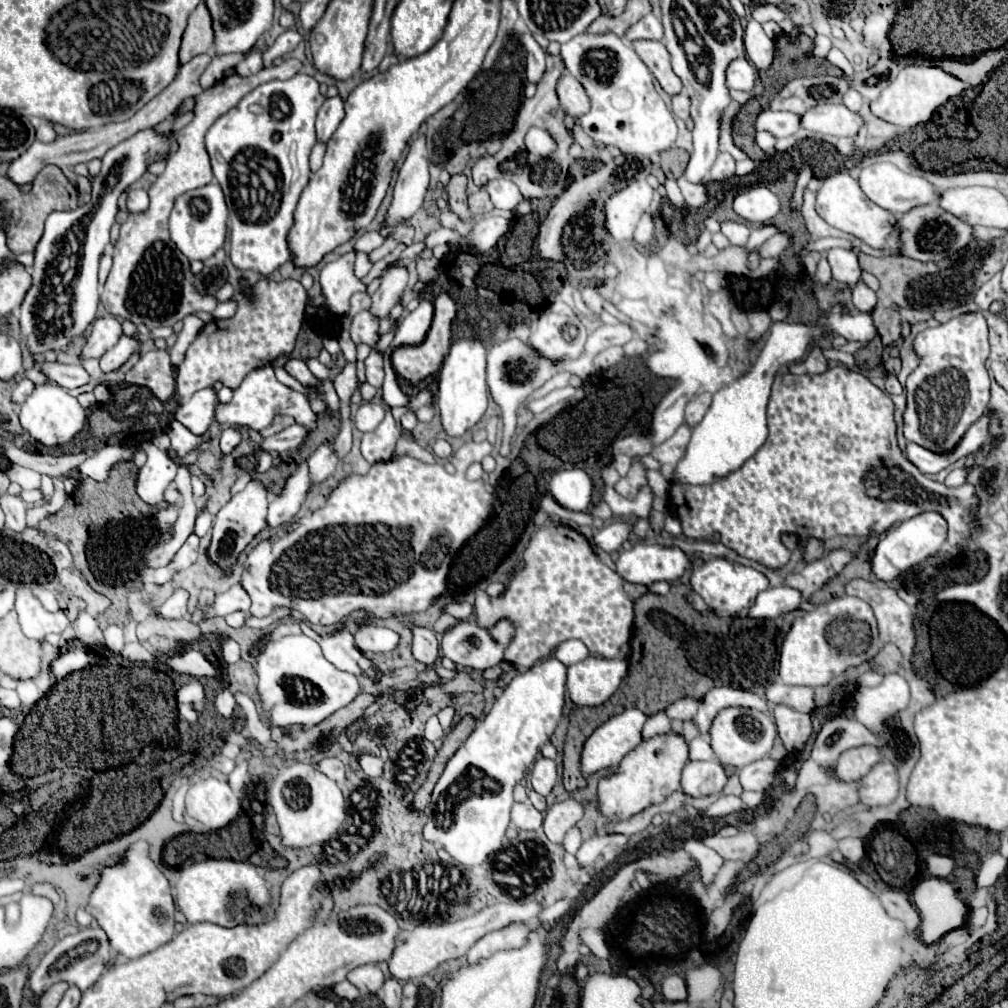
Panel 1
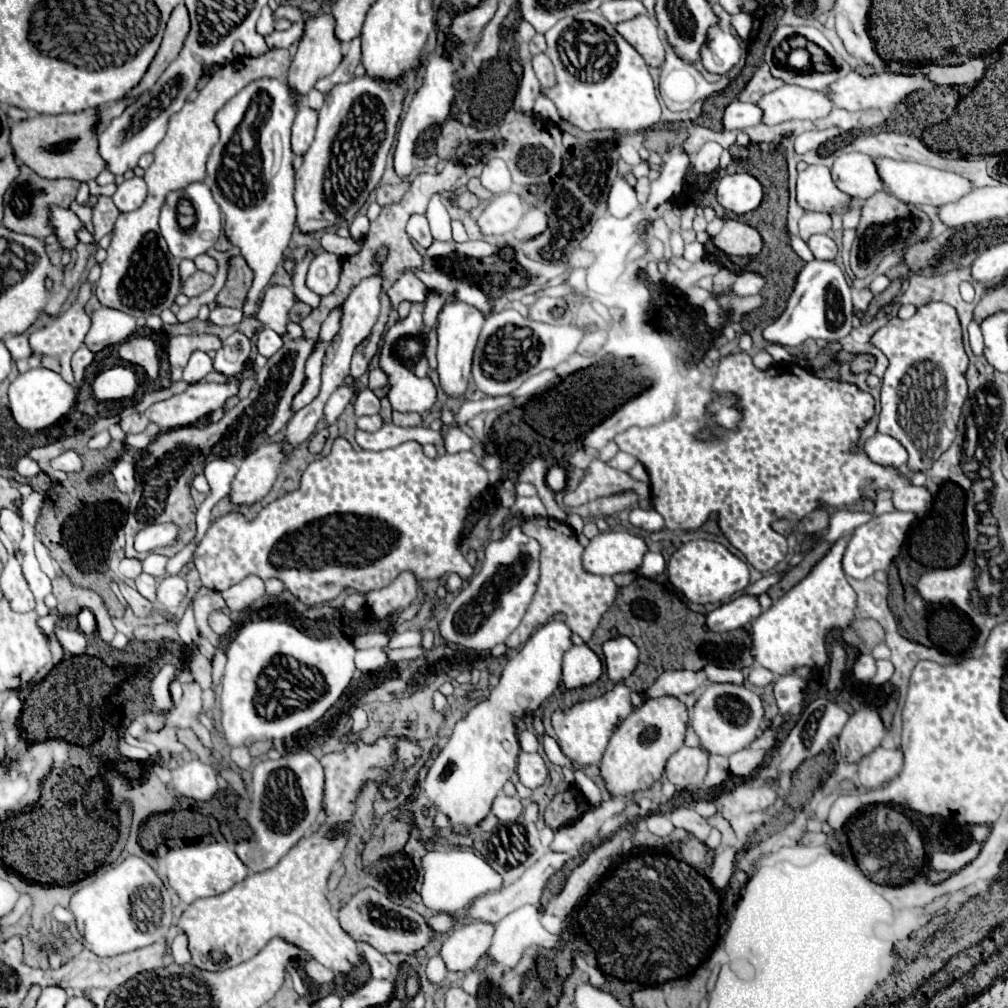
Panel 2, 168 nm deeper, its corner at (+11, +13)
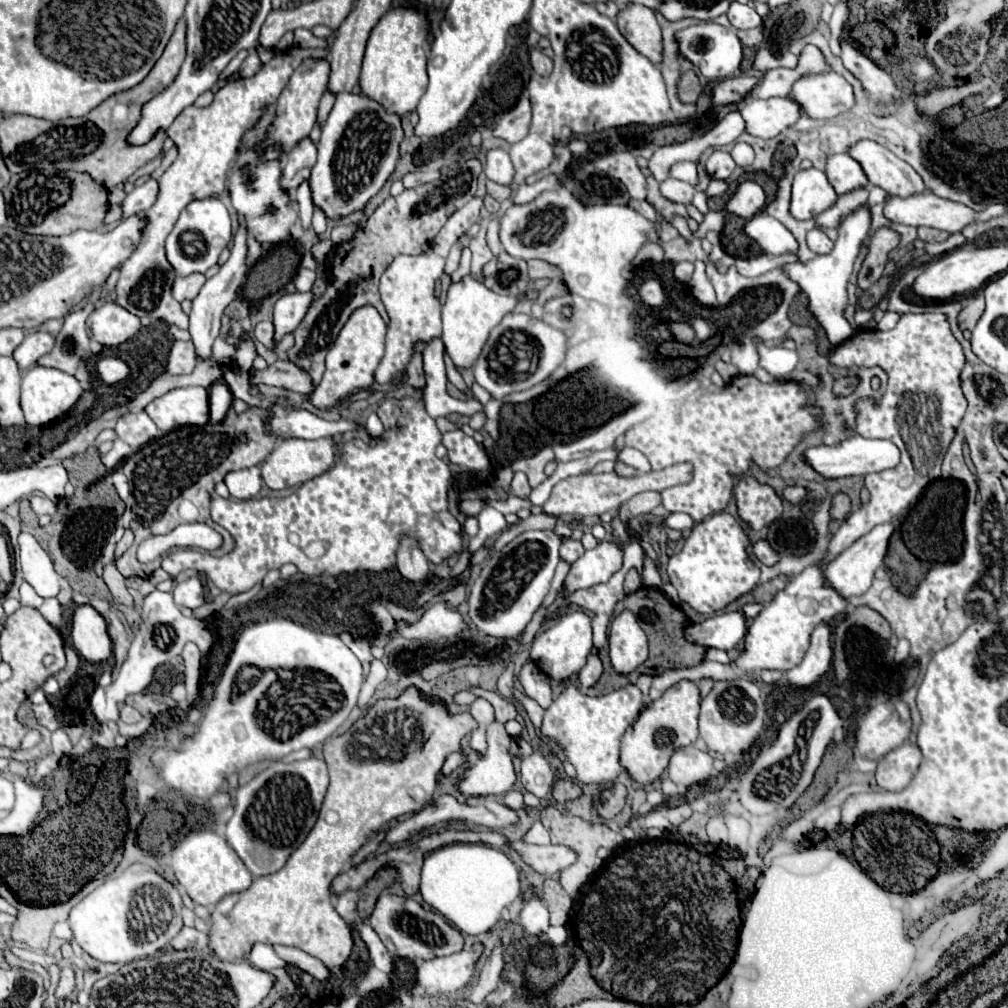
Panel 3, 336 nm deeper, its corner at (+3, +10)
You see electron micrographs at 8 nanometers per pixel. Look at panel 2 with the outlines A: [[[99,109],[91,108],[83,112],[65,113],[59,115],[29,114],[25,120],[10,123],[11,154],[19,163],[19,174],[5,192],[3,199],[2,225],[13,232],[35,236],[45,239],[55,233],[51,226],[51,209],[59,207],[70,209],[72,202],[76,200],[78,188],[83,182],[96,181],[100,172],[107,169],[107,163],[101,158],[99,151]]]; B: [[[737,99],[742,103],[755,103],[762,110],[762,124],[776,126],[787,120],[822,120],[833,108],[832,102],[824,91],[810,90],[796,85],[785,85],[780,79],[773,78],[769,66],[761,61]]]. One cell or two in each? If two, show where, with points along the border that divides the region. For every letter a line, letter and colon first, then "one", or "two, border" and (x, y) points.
A: two, border (19, 165), (24, 164), (44, 177), (71, 178), (79, 183)
B: two, border (784, 85), (768, 91), (754, 102)

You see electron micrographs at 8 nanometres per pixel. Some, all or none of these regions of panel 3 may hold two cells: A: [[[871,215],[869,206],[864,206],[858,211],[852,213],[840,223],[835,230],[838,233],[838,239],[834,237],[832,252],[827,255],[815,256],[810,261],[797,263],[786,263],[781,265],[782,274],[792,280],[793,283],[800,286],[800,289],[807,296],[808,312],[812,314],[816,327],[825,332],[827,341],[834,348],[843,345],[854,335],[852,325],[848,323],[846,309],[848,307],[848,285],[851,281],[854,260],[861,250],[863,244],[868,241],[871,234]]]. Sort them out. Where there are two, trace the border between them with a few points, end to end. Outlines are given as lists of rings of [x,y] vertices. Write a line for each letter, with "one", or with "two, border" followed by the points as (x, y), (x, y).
A: one

